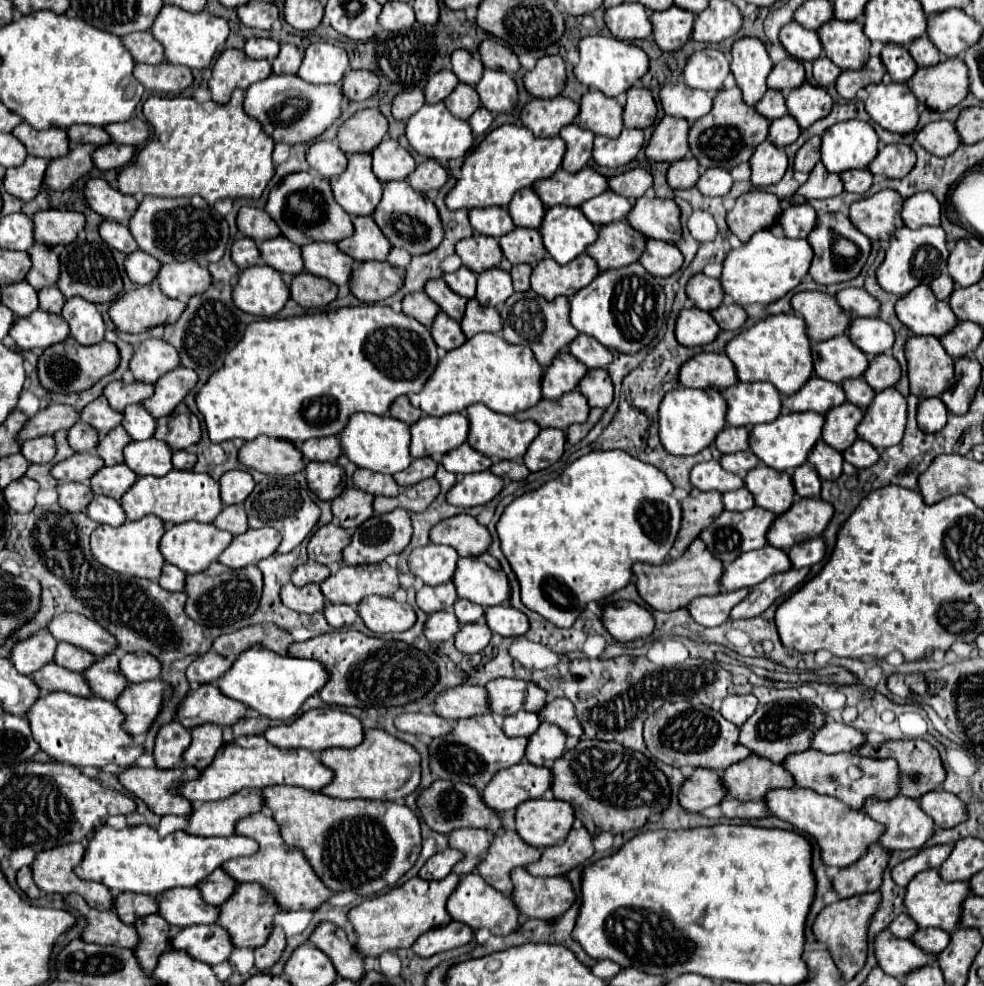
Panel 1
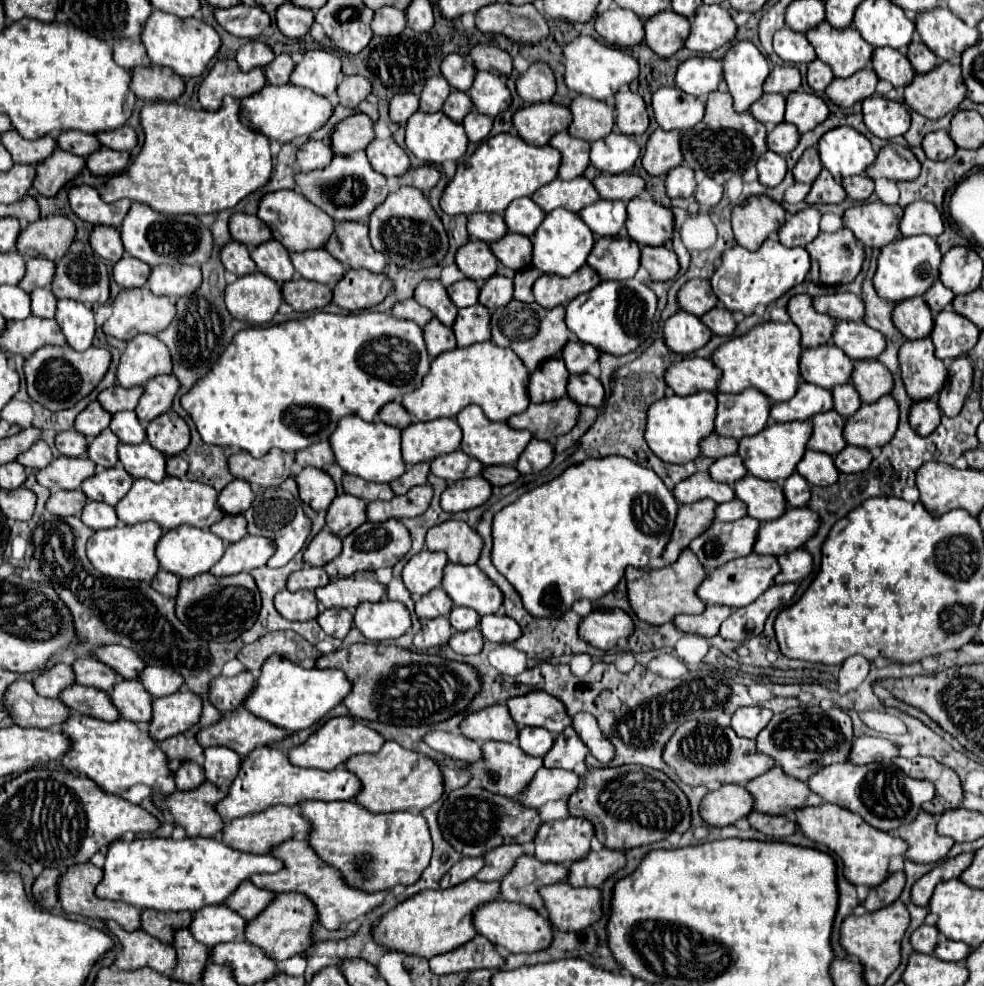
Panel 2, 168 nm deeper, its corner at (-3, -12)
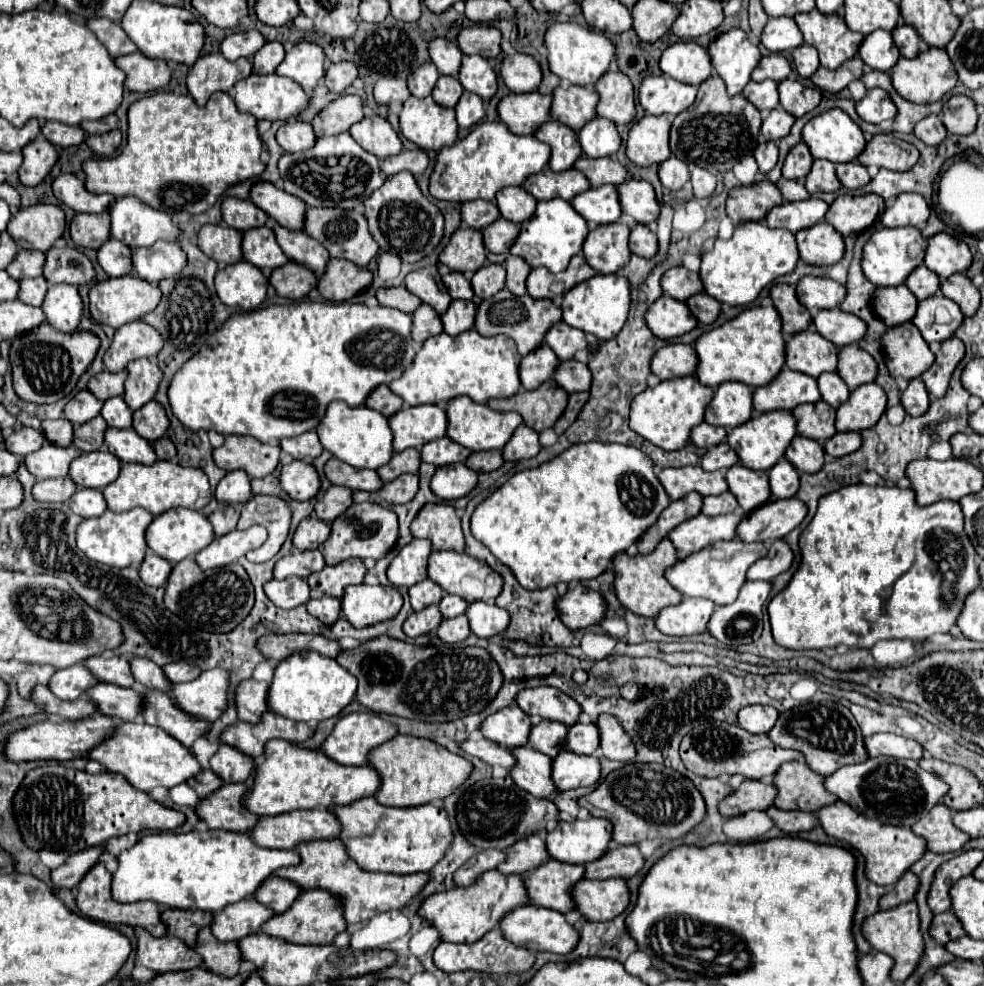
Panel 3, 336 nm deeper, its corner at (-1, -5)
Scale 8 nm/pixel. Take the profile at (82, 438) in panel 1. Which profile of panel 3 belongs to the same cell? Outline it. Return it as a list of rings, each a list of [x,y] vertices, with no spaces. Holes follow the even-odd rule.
[[[56,419],[56,421],[42,421],[42,431],[46,439],[58,447],[70,447],[74,439],[74,427],[66,419]]]

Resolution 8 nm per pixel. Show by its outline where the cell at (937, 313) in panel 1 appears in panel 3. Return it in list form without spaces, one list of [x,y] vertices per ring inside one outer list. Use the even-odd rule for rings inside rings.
[[[906,285],[878,287],[872,299],[872,307],[888,327],[894,327],[914,319],[918,299],[914,297],[914,293],[910,293]]]

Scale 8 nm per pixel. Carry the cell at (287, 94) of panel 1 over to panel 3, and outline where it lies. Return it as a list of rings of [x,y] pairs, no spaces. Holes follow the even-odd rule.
[[[252,73],[250,77],[242,79],[234,87],[234,101],[238,111],[250,113],[256,119],[268,119],[268,121],[286,121],[290,117],[298,117],[308,105],[310,105],[310,95],[296,83],[290,81],[288,77],[280,75],[256,75]]]

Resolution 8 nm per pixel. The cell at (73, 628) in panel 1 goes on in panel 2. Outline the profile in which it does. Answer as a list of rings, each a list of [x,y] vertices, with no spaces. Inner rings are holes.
[[[102,646],[94,650],[94,656],[114,668],[120,678],[124,680],[134,680],[140,676],[140,672],[146,668],[144,660],[136,656],[136,652],[124,648],[124,646]]]

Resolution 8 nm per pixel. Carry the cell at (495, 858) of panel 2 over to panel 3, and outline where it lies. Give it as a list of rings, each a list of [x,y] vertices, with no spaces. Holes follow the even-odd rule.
[[[538,835],[526,837],[524,841],[518,841],[518,845],[510,845],[510,849],[506,849],[504,853],[506,853],[506,861],[498,865],[498,871],[506,875],[524,873],[548,859],[546,845]]]

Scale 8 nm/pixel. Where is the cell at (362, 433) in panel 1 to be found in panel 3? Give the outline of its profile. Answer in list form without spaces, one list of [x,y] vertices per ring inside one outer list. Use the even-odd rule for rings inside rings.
[[[334,401],[334,403],[330,403],[316,433],[318,433],[324,449],[328,449],[334,457],[338,457],[358,469],[374,469],[376,471],[378,467],[390,463],[390,457],[394,457],[392,431],[390,431],[388,419],[382,413],[368,409],[368,407],[352,409],[344,401]]]

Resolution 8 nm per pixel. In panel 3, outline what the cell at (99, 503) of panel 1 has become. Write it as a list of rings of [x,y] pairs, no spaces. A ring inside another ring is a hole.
[[[78,489],[72,499],[68,501],[72,513],[90,519],[90,517],[100,517],[106,511],[106,501],[104,493],[98,489]]]

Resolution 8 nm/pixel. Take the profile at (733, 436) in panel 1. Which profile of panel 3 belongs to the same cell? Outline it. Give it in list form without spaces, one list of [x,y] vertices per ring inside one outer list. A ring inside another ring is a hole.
[[[700,423],[698,427],[692,429],[692,441],[694,445],[702,447],[702,449],[712,449],[716,445],[720,445],[726,439],[726,429],[724,427],[714,427],[710,423]]]

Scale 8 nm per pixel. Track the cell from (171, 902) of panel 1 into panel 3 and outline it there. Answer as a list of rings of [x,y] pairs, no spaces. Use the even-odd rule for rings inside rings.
[[[238,901],[238,905],[226,905],[222,913],[212,913],[210,929],[218,941],[238,941],[246,935],[258,933],[260,925],[274,913],[258,901]]]

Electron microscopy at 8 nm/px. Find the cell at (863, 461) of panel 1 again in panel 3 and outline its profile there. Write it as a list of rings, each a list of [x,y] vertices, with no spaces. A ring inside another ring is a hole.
[[[856,431],[850,433],[836,433],[832,439],[824,443],[824,451],[832,457],[844,457],[862,447],[862,435]]]

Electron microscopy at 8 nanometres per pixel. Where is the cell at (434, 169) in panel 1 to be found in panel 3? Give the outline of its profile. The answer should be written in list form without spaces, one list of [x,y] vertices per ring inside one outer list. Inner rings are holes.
[[[402,149],[398,155],[386,157],[382,161],[382,173],[386,177],[390,177],[392,173],[400,173],[400,171],[410,171],[412,175],[422,175],[428,169],[428,165],[430,165],[430,157],[422,149],[414,149],[414,151]]]

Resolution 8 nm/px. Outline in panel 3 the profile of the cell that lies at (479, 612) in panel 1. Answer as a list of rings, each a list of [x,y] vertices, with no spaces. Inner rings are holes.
[[[444,595],[438,607],[440,607],[440,613],[448,619],[448,617],[464,615],[466,609],[468,609],[468,603],[462,597],[456,597],[456,595]]]

